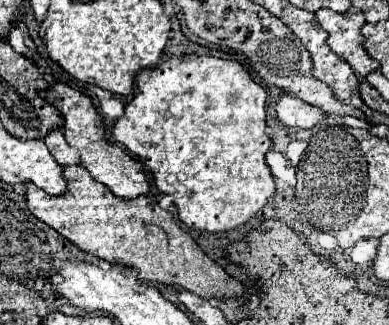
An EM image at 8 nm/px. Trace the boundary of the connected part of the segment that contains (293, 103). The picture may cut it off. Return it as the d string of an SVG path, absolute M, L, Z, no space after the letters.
M283 92L279 96L275 110L277 110L277 118L285 126L293 126L293 128L313 128L315 124L319 124L327 116L321 108L309 106L303 100L299 100L287 92Z

